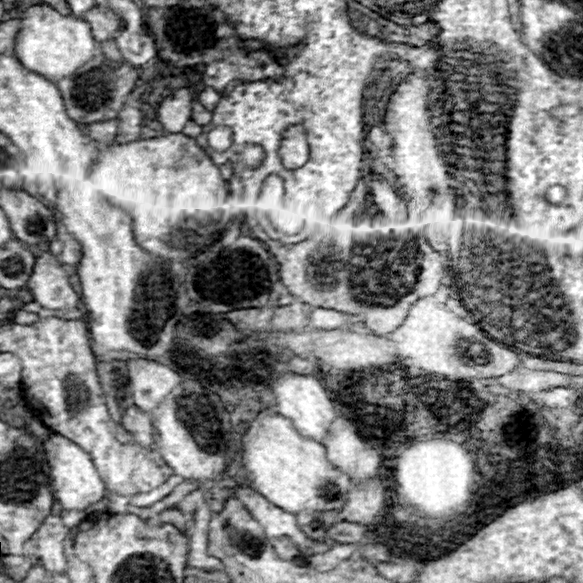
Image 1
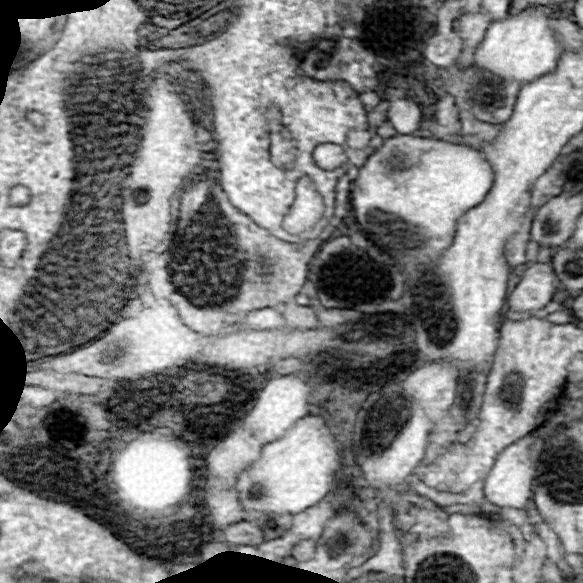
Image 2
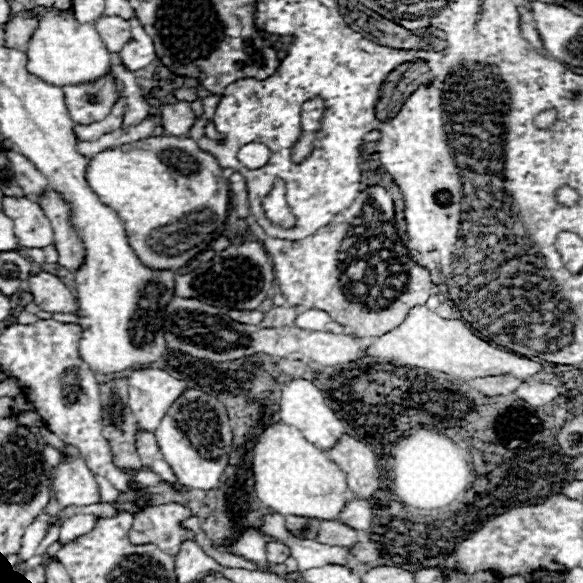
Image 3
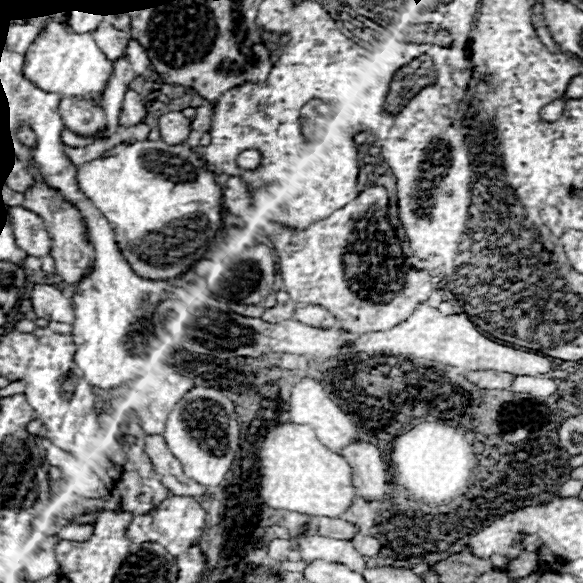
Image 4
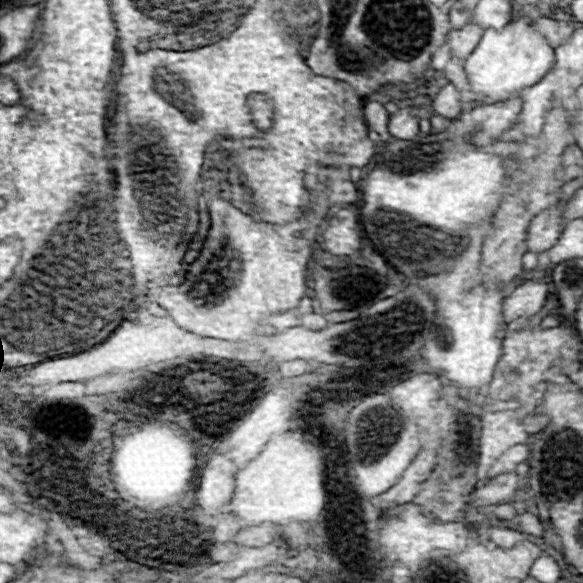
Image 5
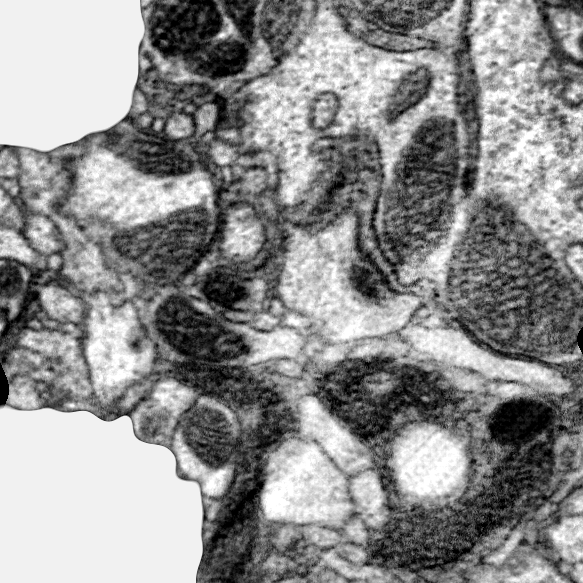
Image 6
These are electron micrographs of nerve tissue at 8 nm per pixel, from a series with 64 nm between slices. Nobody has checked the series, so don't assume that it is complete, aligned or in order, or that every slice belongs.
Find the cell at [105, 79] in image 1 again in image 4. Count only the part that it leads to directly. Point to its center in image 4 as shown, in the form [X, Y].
[85, 117]

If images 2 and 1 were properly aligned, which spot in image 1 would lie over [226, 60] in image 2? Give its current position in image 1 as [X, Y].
[351, 59]

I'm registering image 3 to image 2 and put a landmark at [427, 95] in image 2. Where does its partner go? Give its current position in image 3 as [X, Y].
[155, 95]

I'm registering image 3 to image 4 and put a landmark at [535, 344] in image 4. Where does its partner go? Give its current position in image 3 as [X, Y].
[531, 350]

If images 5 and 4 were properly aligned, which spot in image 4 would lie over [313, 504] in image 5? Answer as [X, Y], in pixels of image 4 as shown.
[273, 498]

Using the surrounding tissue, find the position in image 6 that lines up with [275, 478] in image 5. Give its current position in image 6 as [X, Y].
[307, 478]

